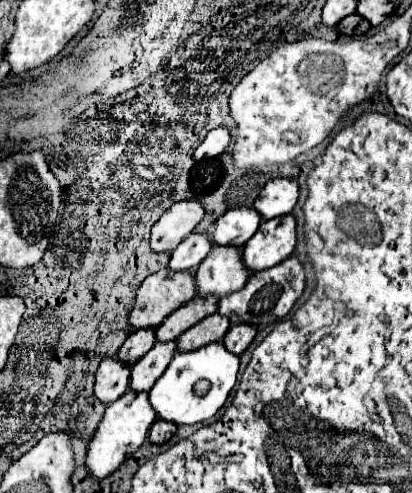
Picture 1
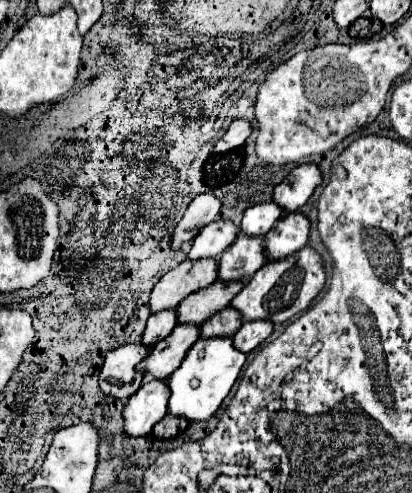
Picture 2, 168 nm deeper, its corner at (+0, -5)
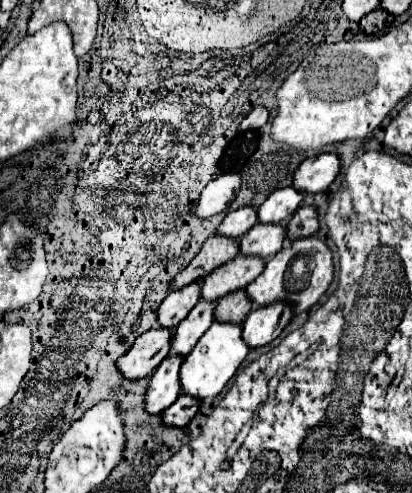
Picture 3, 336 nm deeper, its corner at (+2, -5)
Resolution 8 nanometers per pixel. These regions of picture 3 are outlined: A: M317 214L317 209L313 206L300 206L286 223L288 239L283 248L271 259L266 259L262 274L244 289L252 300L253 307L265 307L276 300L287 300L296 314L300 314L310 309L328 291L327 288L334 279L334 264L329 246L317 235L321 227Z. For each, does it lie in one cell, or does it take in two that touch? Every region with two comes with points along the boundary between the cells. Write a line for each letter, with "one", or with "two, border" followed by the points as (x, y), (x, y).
A: two, border (316, 235), (301, 237), (287, 239)

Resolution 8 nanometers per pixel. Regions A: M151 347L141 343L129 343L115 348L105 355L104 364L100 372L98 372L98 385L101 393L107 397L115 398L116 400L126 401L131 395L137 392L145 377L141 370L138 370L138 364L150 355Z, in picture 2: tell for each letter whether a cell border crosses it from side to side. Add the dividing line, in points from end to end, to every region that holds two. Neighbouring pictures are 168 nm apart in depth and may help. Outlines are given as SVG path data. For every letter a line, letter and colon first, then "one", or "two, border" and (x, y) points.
A: one

